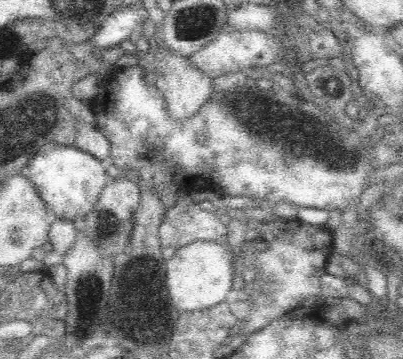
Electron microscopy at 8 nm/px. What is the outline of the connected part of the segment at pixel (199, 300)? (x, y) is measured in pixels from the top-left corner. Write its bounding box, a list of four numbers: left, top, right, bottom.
[167,242,233,314]

